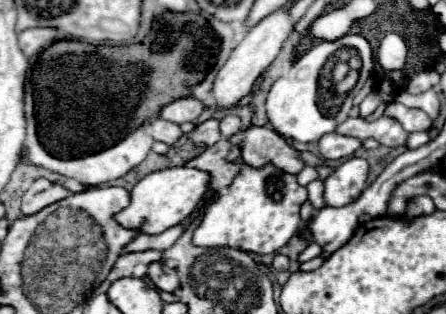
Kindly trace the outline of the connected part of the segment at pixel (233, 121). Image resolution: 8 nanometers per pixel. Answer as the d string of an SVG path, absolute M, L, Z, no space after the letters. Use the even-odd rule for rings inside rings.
M226 115L222 121L220 121L220 133L222 137L232 137L236 131L240 131L240 117L236 115Z

